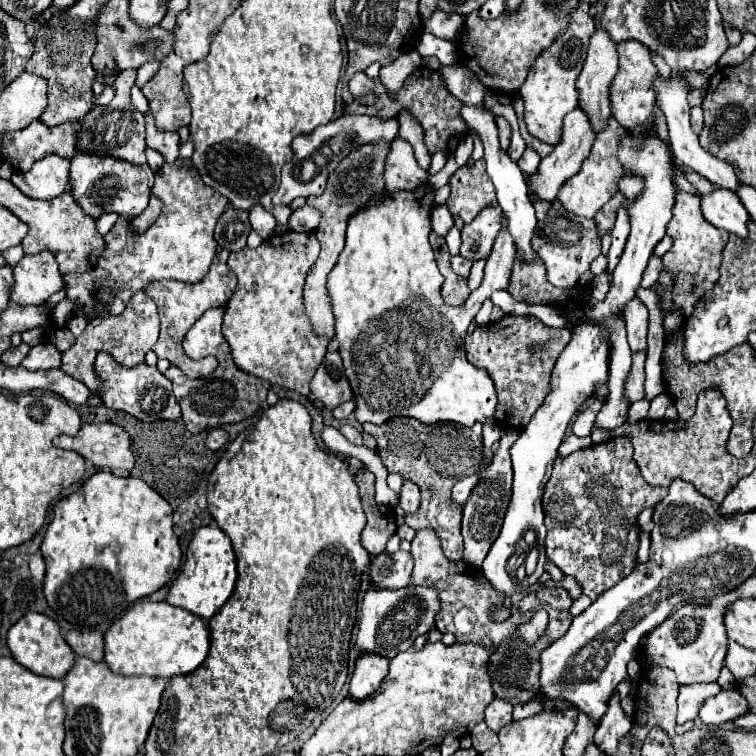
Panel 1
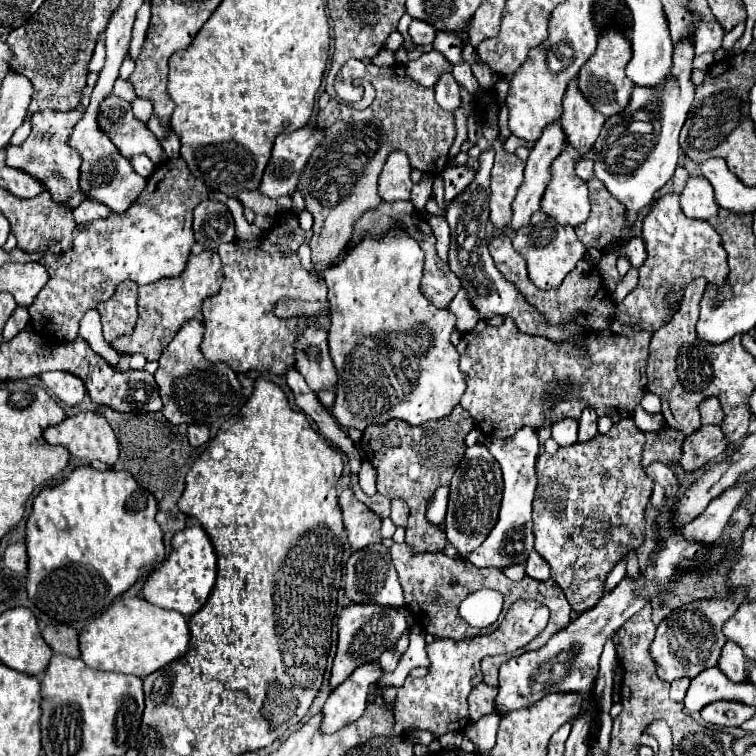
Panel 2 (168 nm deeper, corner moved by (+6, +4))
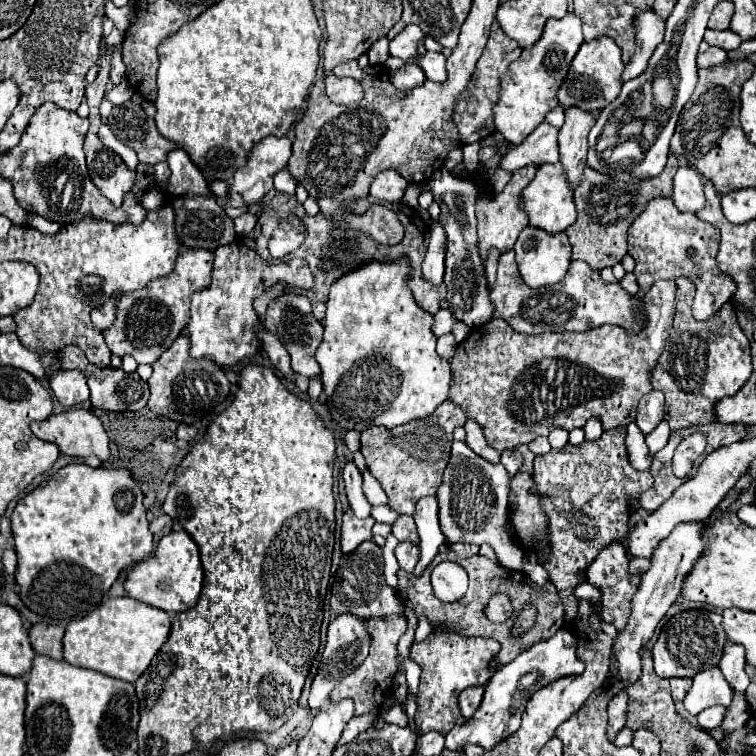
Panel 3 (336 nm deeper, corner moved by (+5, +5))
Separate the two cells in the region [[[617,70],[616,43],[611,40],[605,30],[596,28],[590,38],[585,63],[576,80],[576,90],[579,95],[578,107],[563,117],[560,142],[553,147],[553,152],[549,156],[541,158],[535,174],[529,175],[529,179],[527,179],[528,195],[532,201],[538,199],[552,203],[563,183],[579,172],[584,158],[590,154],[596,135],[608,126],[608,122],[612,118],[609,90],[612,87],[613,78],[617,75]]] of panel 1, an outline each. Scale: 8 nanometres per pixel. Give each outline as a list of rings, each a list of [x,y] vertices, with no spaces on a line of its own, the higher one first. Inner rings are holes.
[[[596,28],[595,33],[591,35],[587,57],[583,68],[576,80],[576,90],[578,90],[578,107],[587,115],[587,121],[591,123],[591,130],[597,135],[604,127],[608,126],[612,111],[609,99],[609,90],[612,87],[612,80],[617,75],[618,53],[616,43],[611,40],[605,30]]]
[[[579,107],[563,117],[560,142],[553,147],[553,152],[549,156],[541,158],[535,174],[529,175],[529,179],[527,179],[528,195],[532,201],[538,199],[539,201],[552,203],[563,183],[579,172],[582,162],[590,154],[591,146],[593,146],[596,138],[596,134],[591,128],[592,125],[587,121],[587,115]]]

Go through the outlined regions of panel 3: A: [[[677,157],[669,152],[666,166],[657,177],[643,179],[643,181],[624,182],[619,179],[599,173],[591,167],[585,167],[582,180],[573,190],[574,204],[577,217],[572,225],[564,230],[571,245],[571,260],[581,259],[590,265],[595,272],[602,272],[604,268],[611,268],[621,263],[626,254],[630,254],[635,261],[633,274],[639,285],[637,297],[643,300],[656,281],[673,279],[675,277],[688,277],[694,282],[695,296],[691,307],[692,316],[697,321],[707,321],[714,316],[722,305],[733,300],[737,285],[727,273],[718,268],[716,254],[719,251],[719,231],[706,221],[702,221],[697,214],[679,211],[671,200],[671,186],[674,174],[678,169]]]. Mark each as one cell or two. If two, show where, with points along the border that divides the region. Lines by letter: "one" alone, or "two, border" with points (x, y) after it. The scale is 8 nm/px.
A: two, border (670, 197), (652, 198), (635, 217), (626, 233), (627, 253)

